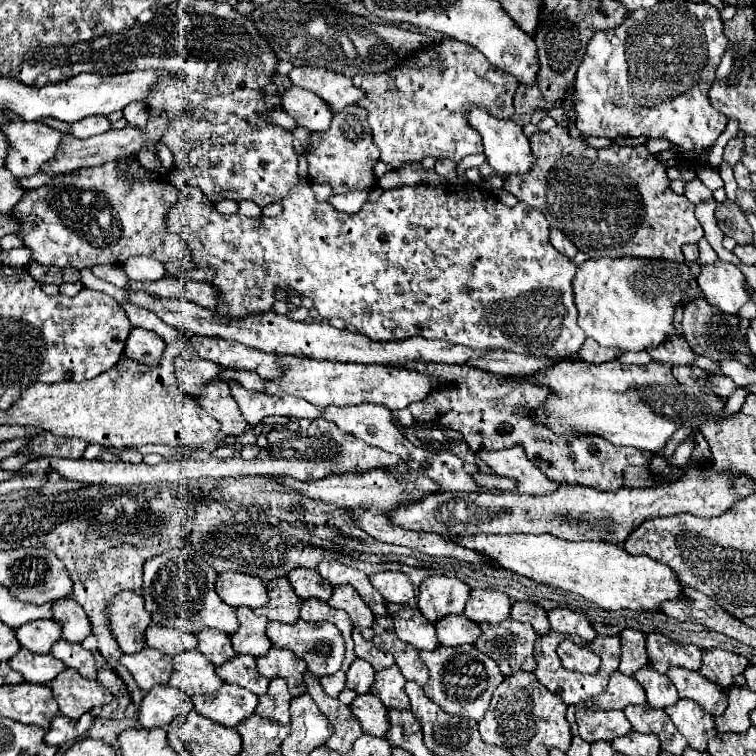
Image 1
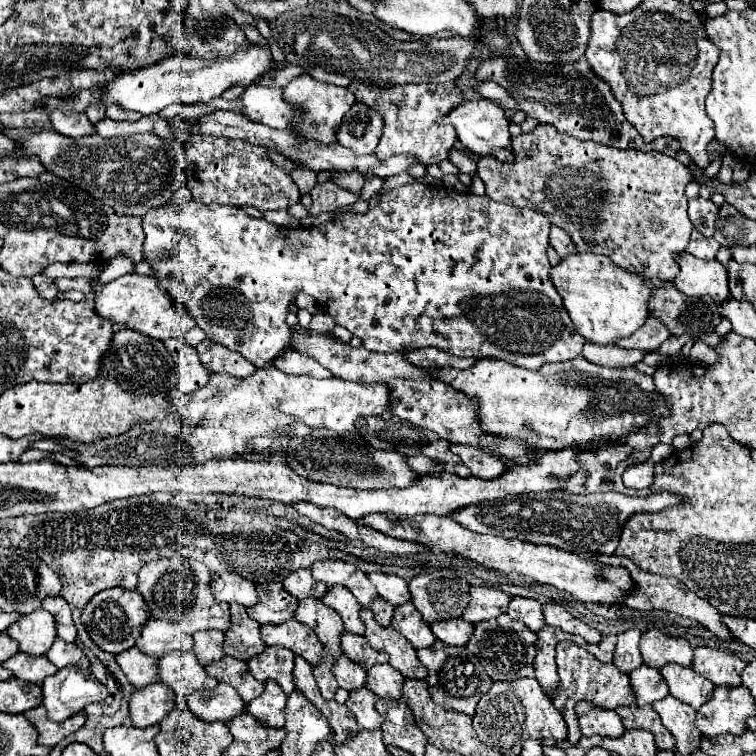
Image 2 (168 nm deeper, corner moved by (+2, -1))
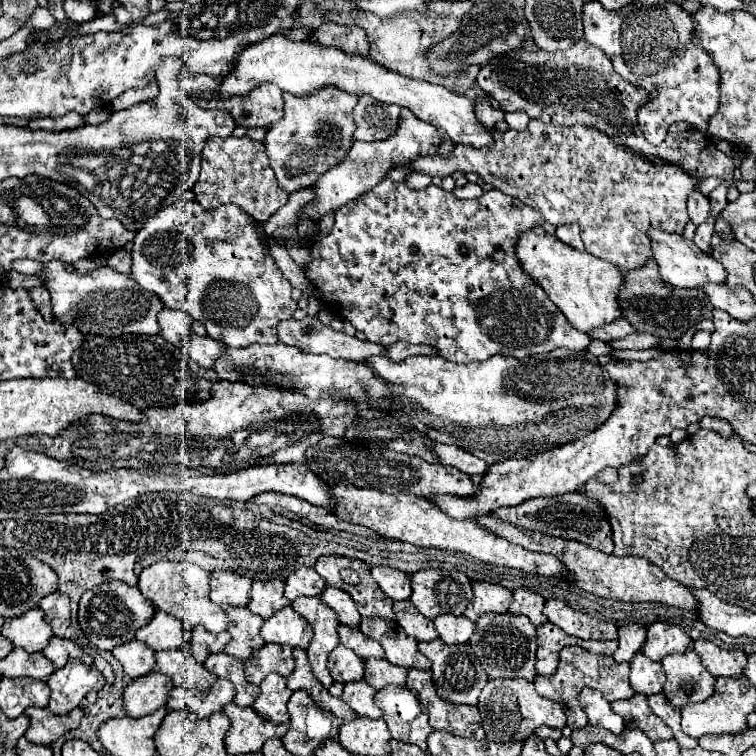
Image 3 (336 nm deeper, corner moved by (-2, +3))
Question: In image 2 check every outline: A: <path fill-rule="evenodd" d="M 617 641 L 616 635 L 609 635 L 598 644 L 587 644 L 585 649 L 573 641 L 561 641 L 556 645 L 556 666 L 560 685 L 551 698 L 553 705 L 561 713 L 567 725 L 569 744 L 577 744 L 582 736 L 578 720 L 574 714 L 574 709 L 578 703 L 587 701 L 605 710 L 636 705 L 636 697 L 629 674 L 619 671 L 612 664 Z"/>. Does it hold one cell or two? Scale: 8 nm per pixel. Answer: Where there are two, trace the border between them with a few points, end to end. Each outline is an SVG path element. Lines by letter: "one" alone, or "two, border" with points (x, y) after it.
A: two, border (584, 649), (598, 660), (611, 664)

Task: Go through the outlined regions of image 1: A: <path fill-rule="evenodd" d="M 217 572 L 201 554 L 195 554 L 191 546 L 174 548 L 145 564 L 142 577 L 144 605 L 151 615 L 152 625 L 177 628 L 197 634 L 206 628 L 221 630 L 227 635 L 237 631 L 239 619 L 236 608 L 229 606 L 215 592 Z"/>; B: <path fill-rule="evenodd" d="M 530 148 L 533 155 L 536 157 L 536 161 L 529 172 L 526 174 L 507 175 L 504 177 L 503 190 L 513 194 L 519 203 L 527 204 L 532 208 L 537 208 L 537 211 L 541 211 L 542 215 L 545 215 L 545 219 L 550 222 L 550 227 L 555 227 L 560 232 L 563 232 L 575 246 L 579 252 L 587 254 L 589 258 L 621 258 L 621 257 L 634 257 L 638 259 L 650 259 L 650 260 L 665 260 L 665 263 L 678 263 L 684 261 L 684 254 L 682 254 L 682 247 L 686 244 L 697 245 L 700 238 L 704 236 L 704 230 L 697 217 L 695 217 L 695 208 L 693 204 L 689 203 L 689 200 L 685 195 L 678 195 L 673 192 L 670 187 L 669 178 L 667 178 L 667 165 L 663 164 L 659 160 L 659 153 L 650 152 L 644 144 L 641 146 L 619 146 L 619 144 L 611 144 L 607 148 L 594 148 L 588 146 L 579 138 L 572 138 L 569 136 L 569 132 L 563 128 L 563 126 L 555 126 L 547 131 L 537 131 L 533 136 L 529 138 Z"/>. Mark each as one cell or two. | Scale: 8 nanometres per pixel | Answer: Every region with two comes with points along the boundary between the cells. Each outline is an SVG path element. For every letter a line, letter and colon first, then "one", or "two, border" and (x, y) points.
A: one
B: one

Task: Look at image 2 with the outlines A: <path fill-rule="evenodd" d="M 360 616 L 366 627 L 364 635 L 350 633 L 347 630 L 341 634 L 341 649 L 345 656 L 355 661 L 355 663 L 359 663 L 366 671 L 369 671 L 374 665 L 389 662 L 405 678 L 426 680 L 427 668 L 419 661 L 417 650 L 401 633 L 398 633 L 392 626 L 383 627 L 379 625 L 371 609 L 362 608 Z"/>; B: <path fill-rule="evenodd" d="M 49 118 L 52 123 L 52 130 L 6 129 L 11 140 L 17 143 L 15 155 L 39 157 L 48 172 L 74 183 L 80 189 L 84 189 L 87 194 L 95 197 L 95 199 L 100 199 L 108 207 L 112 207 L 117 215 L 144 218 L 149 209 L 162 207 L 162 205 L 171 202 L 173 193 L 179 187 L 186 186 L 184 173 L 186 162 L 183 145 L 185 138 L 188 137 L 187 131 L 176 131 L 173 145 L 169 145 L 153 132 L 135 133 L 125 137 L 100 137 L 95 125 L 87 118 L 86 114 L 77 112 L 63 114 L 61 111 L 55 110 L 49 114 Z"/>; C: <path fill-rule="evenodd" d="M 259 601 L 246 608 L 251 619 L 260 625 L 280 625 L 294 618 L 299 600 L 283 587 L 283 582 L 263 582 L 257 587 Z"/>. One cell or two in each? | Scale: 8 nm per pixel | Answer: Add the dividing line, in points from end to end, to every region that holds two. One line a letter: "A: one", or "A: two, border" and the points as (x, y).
A: two, border (363, 636), (373, 648), (382, 650), (387, 655), (388, 661)
B: two, border (52, 130), (70, 137), (84, 136), (91, 133), (96, 134)
C: one

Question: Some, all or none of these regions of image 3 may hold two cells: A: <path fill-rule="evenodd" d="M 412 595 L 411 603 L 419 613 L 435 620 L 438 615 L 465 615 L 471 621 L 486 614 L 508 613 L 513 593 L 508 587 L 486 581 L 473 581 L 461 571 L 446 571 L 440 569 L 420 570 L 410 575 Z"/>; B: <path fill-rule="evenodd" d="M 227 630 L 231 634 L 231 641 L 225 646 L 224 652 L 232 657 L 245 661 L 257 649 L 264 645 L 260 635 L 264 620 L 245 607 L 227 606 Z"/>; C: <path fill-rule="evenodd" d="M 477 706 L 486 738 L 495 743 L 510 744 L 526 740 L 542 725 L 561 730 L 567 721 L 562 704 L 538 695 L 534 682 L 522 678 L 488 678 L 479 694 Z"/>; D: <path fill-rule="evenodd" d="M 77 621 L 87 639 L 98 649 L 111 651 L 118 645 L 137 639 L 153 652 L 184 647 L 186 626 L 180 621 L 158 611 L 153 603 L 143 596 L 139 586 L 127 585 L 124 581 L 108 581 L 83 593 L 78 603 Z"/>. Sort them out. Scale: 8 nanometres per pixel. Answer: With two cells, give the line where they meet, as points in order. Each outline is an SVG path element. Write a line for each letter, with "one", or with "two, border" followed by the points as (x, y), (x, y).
A: two, border (472, 582), (472, 596), (462, 613)
B: one
C: one
D: two, border (156, 610), (150, 619), (135, 632), (135, 638)

